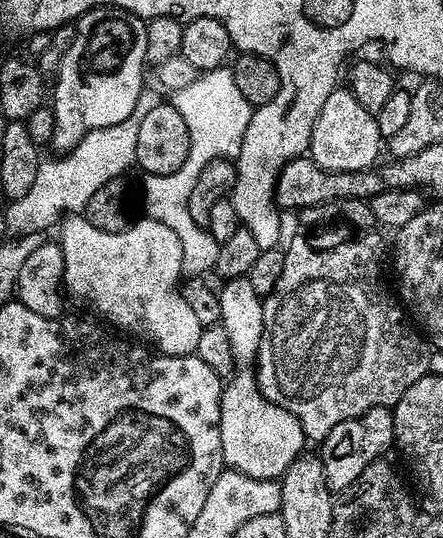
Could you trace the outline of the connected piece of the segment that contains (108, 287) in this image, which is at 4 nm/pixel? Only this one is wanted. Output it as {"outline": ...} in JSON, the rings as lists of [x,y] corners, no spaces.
{"outline":[[[148,216],[142,219],[142,222],[134,221],[128,230],[112,234],[92,226],[88,217],[66,217],[59,226],[59,241],[65,265],[64,289],[72,297],[74,294],[75,297],[82,298],[87,305],[94,306],[107,321],[118,326],[118,331],[130,330],[131,333],[146,338],[150,342],[148,345],[158,346],[156,349],[160,353],[174,356],[193,354],[203,328],[182,294],[183,248],[179,244],[179,236],[175,236],[175,232],[167,228],[167,224]]]}

